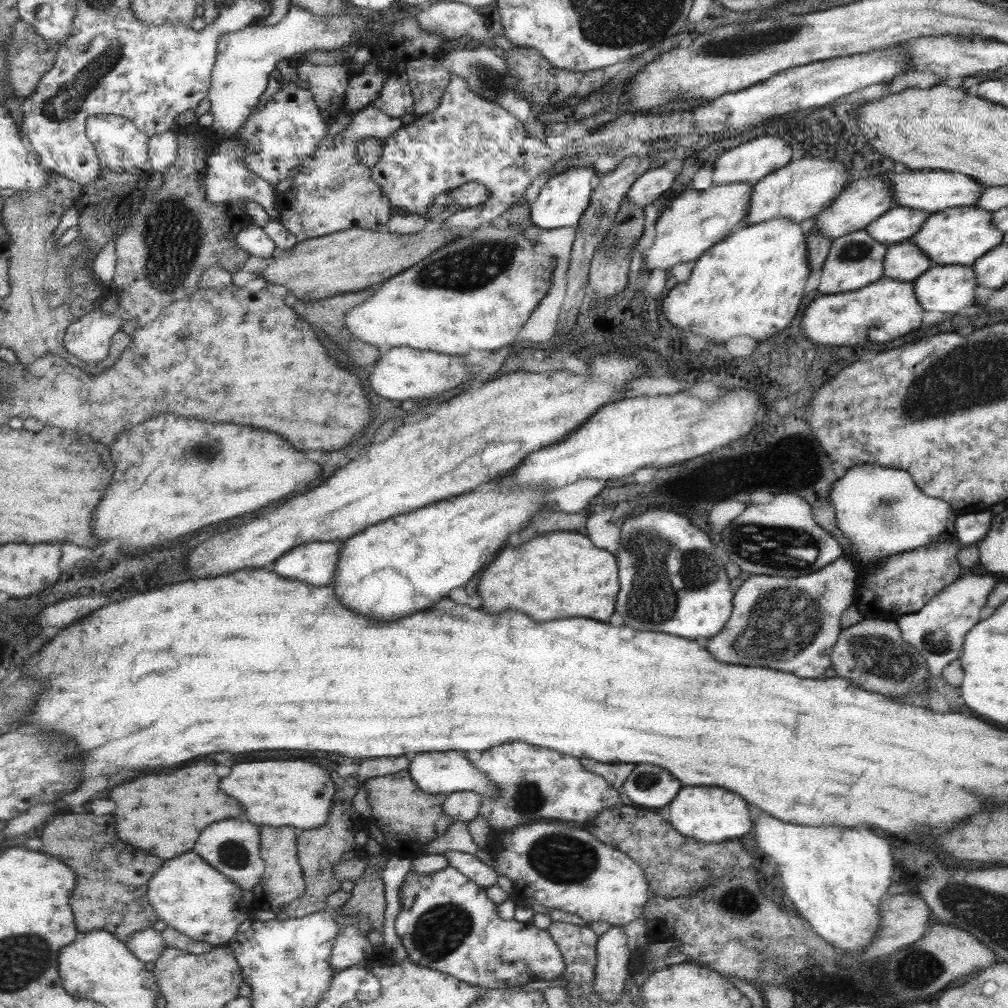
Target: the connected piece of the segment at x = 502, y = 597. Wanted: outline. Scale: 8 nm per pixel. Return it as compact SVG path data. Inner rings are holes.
M555 531L537 536L519 548L503 548L499 556L481 572L481 580L476 594L481 598L483 612L503 612L519 610L535 620L557 620L568 618L588 618L608 622L613 614L615 594L617 594L617 570L613 554L595 548L589 538L567 531Z

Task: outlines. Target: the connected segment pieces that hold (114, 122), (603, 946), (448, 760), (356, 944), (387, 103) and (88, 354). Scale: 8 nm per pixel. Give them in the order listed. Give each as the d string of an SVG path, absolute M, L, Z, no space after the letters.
M111 114L90 116L85 133L95 145L103 167L110 168L119 174L123 174L123 172L147 176L151 174L148 159L149 137L137 128L133 121L127 120L125 116Z
M613 926L595 941L597 966L594 970L593 988L603 1000L614 1003L621 994L629 972L632 951L627 949L623 927Z
M458 751L415 753L411 755L407 772L414 781L414 785L422 792L429 794L448 795L453 792L475 793L477 796L498 796L499 790L486 774L475 768L471 760L467 760L465 753Z
M344 925L338 932L331 949L330 965L337 971L367 964L373 960L373 946L367 934L360 933L355 925Z
M405 72L389 75L370 104L387 116L401 118L414 111L414 95Z
M100 309L71 324L66 335L67 350L87 364L103 362L111 352L113 336L121 332L123 320Z

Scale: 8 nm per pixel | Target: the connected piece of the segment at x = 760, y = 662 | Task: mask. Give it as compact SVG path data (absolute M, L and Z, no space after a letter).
M840 557L818 571L795 578L750 574L734 594L734 610L730 612L729 622L715 637L708 639L707 652L711 652L715 660L723 660L729 664L761 666L775 671L790 672L804 679L819 679L825 668L831 666L829 652L833 650L842 632L839 626L841 612L853 602L855 584L858 584L855 580L856 564L846 557Z

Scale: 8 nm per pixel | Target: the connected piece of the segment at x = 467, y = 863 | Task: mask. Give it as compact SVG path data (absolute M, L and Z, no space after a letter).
M447 851L442 854L449 865L466 876L479 888L488 888L497 885L496 872L488 865L485 865L475 855L460 853L457 851Z

